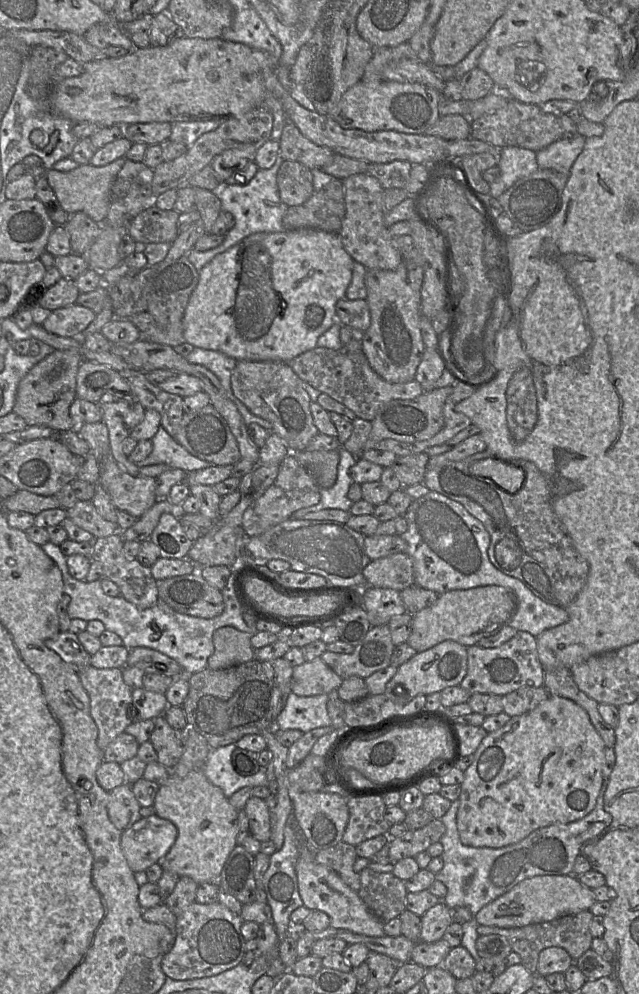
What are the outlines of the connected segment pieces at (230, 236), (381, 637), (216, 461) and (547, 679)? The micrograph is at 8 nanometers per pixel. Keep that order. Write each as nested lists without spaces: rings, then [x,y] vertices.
[[[279,154],[275,164],[271,168],[259,169],[247,184],[222,185],[218,191],[218,197],[221,201],[221,211],[229,212],[233,215],[234,226],[226,233],[221,245],[206,251],[192,249],[189,252],[188,259],[198,271],[215,256],[225,252],[249,235],[260,232],[275,233],[285,230],[282,220],[288,206],[281,201],[277,185],[277,172],[283,161],[283,158]]]
[[[388,625],[371,626],[362,641],[349,654],[325,651],[320,658],[342,679],[358,676],[363,679],[390,665],[394,650]]]
[[[211,404],[199,410],[184,413],[174,439],[190,454],[216,466],[234,465],[242,459],[235,436],[225,419]]]
[[[557,667],[553,670],[544,669],[544,687],[550,696],[570,699],[584,708],[605,745],[609,748],[614,747],[616,741],[614,728],[609,726],[600,715],[599,703],[579,689],[570,669],[566,667]]]

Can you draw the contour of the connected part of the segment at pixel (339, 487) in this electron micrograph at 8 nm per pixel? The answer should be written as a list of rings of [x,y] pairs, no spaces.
[[[340,447],[339,449],[339,456],[335,484],[330,488],[320,488],[319,502],[316,505],[295,511],[291,517],[302,518],[305,514],[323,509],[340,509],[343,511],[349,511],[353,504],[353,502],[347,497],[348,489],[353,482],[349,475],[349,469],[358,461],[358,459],[343,447]]]

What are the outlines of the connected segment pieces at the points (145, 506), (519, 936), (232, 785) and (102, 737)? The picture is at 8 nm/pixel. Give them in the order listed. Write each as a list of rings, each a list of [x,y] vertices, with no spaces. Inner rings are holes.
[[[113,458],[101,463],[98,484],[108,493],[112,504],[117,510],[140,518],[157,501],[156,478],[132,476],[126,472]]]
[[[590,910],[581,911],[574,915],[562,916],[558,919],[530,924],[524,927],[500,928],[496,926],[477,926],[477,933],[481,935],[498,934],[505,937],[512,951],[521,958],[521,964],[531,973],[537,974],[539,954],[542,950],[549,947],[560,947],[568,952],[575,961],[579,959],[587,950],[591,948],[593,937],[590,932],[590,924],[594,915]]]
[[[229,744],[224,747],[212,749],[207,758],[206,765],[204,768],[204,774],[206,778],[216,787],[220,788],[224,795],[229,799],[235,792],[244,788],[254,788],[257,786],[267,786],[267,776],[265,767],[260,767],[259,771],[251,776],[241,776],[233,767],[231,761],[231,754],[236,750],[236,744]]]
[[[89,665],[77,674],[90,698],[90,714],[98,728],[97,746],[103,753],[133,722],[132,689],[123,680],[122,668],[98,669]]]

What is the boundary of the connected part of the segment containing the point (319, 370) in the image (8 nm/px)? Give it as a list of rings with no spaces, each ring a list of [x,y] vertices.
[[[316,346],[295,357],[289,364],[302,381],[345,405],[356,417],[367,421],[373,420],[380,408],[389,401],[414,399],[424,392],[415,379],[404,383],[384,380],[371,368],[362,351],[343,354],[338,350]]]

